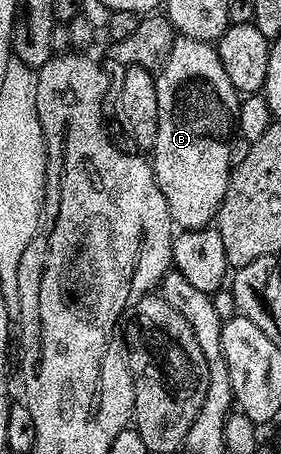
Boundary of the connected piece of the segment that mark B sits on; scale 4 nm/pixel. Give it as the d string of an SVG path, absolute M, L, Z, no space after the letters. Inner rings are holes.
M174 36L171 55L156 74L157 94L159 95L159 123L155 143L151 150L153 174L167 199L171 219L178 230L203 229L212 226L217 220L217 212L223 203L223 195L229 186L231 172L228 159L229 146L235 138L235 114L239 104L239 94L231 87L223 63L219 63L216 48L208 41Z

